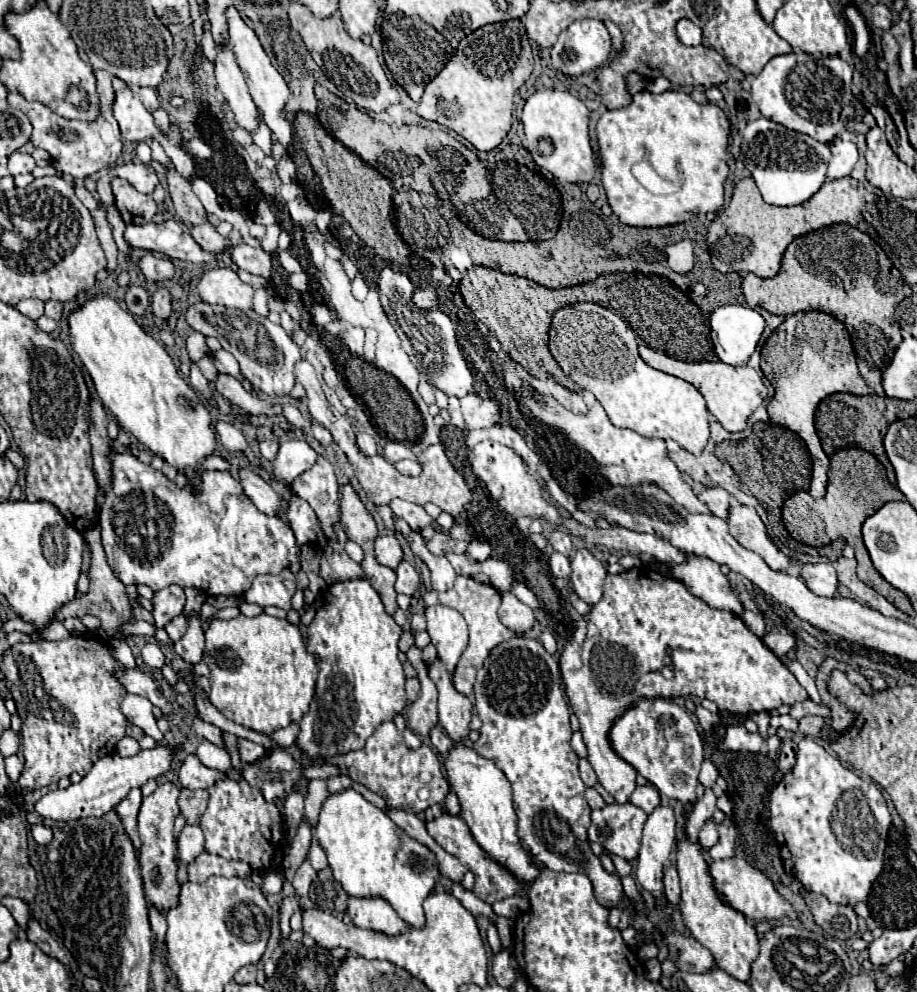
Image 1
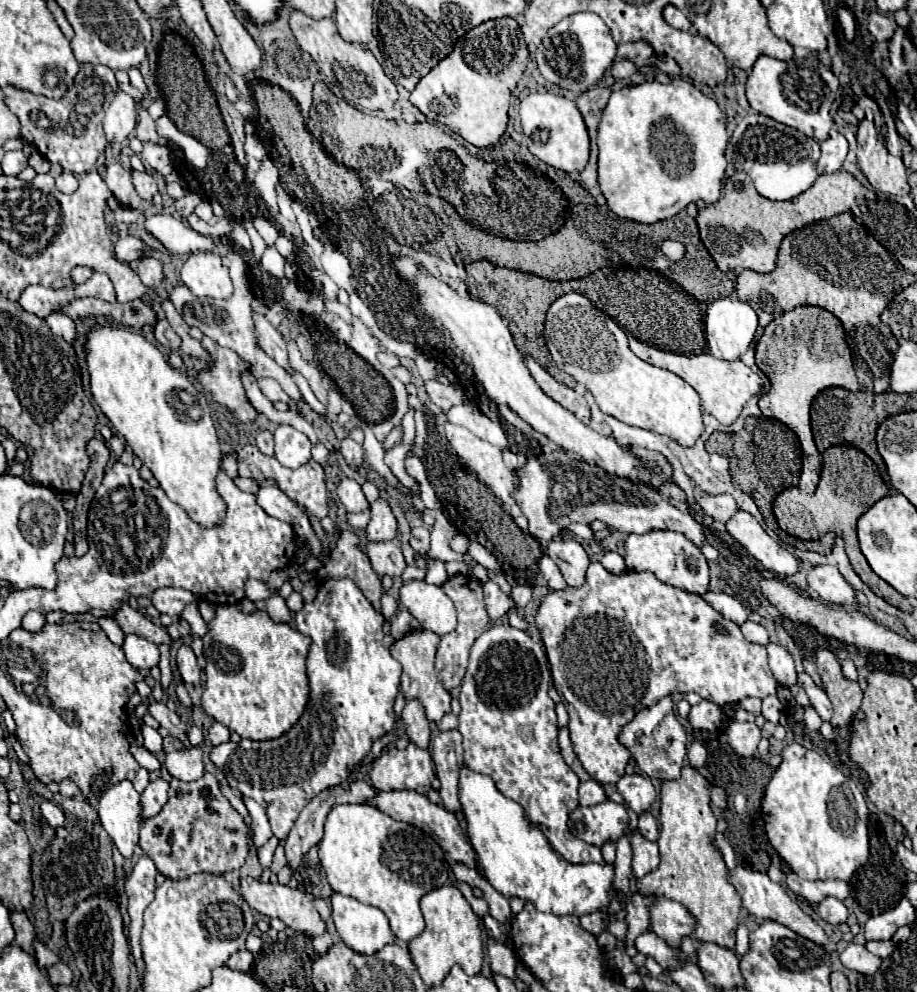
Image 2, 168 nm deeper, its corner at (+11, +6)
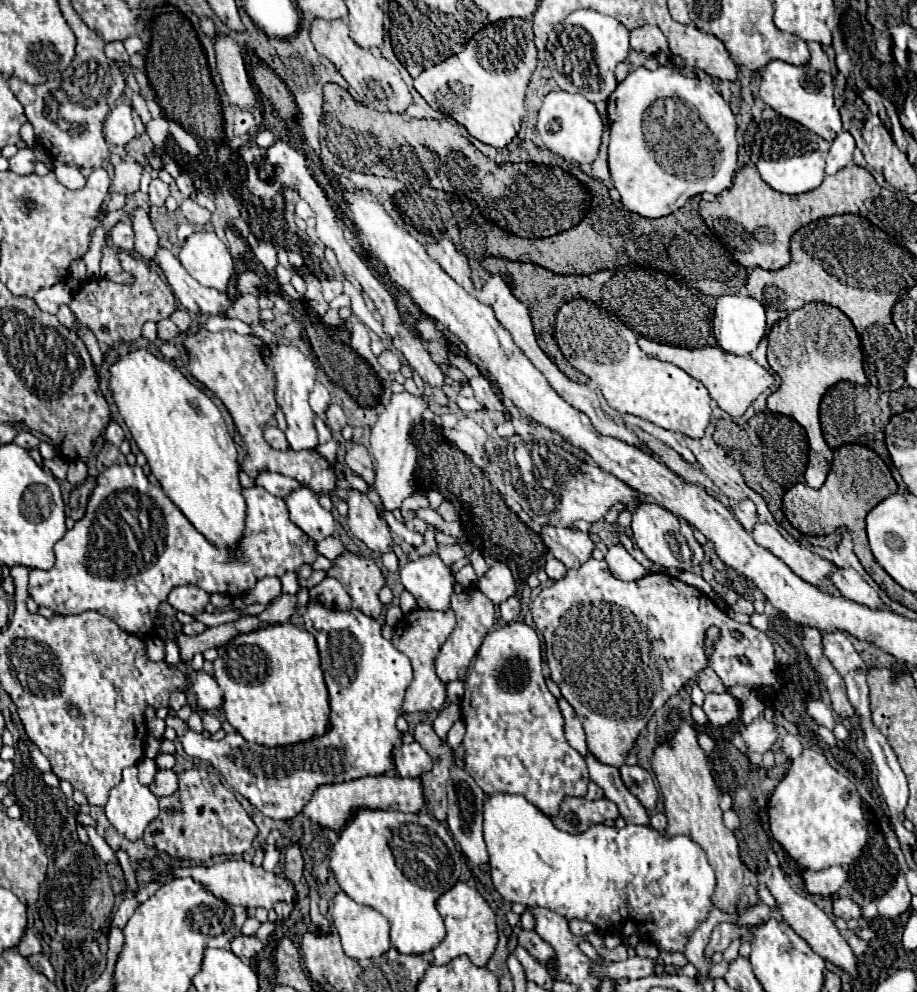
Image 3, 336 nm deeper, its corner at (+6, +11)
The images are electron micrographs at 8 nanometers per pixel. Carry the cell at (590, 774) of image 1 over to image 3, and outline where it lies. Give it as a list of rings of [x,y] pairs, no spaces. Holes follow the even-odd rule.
[[[559,698],[557,704],[559,704],[559,710],[561,710],[563,718],[565,718],[565,738],[567,738],[567,742],[569,742],[581,756],[585,756],[585,754],[587,754],[587,744],[585,744],[585,732],[583,732],[581,720],[577,718],[573,706],[571,706],[565,698]]]

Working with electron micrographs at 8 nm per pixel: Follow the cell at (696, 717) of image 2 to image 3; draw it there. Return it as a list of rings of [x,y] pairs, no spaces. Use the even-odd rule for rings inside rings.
[[[729,692],[707,694],[703,710],[705,710],[711,724],[725,726],[739,716],[739,700],[733,698]]]

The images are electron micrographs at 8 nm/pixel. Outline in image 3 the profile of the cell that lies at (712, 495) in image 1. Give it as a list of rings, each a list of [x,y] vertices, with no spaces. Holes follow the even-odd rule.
[[[743,500],[743,502],[737,502],[731,510],[733,510],[733,516],[743,524],[743,528],[747,532],[751,532],[753,530],[753,524],[757,524],[755,504],[751,500]]]

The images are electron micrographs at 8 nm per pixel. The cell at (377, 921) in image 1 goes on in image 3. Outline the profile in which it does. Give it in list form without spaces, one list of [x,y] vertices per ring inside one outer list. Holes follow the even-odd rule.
[[[339,892],[333,900],[333,926],[337,928],[343,952],[349,958],[355,958],[355,960],[377,958],[391,948],[389,922],[385,920],[385,916],[379,914],[377,910],[373,910],[371,906],[363,906],[363,904],[353,902],[345,892]]]

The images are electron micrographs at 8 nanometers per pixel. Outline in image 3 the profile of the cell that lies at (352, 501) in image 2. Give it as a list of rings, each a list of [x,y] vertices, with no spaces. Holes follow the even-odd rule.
[[[353,490],[351,496],[347,498],[347,506],[349,506],[349,530],[363,540],[371,550],[385,554],[393,550],[393,540],[391,540],[391,532],[387,522],[377,514],[375,506],[371,504],[371,500]]]

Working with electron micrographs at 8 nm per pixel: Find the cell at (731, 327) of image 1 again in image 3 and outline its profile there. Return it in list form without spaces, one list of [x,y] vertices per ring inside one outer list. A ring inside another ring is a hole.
[[[747,294],[717,298],[713,334],[723,350],[747,356],[765,336],[765,308]]]

